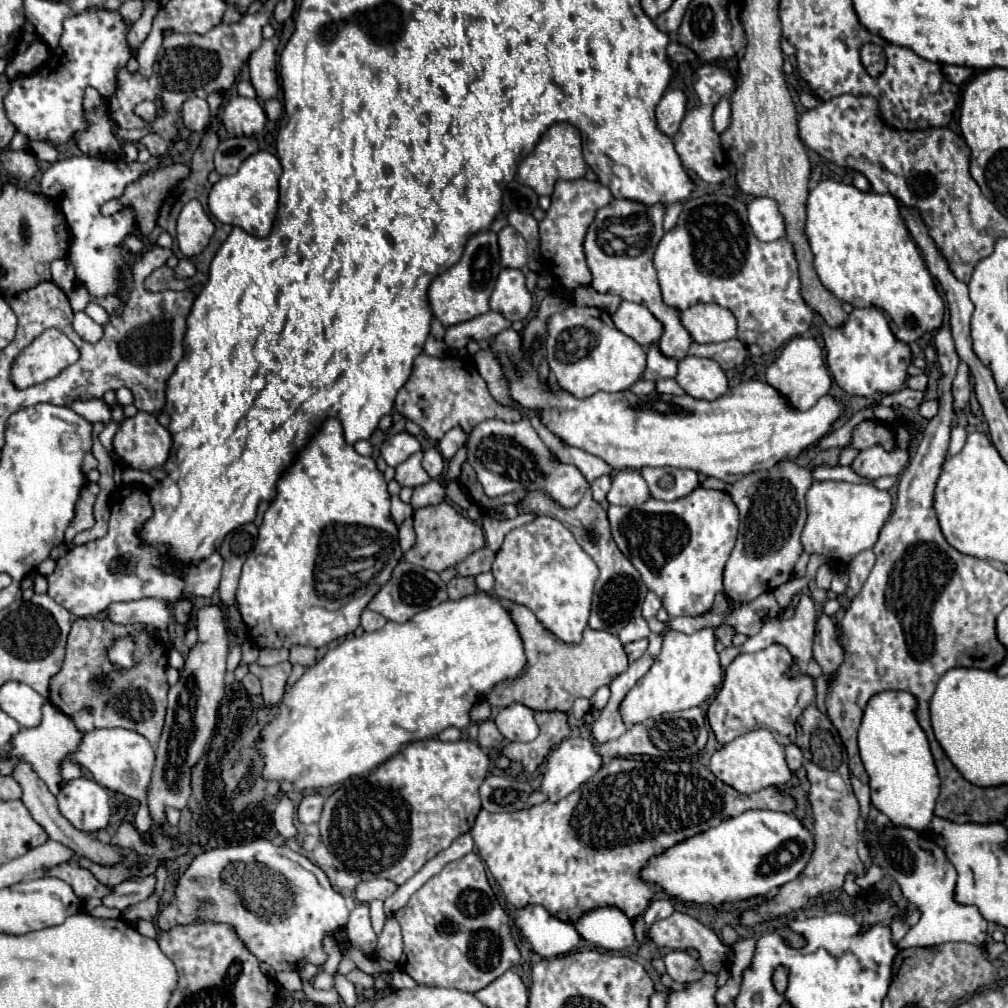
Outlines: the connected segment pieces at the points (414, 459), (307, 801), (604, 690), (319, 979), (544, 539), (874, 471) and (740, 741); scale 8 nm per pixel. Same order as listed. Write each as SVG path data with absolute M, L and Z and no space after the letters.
M415 452L413 456L409 456L403 464L397 466L395 480L397 480L401 486L411 486L411 488L417 488L417 486L427 484L431 478L429 478L429 474L423 470L421 460L423 460L423 452Z
M311 792L311 794L305 794L299 808L297 808L297 814L299 814L299 820L303 824L313 824L313 822L319 822L321 818L321 812L323 812L323 794L321 792Z
M601 686L601 688L593 694L593 698L591 698L589 702L591 702L591 706L593 706L595 710L603 710L605 704L607 704L607 700L609 700L609 686Z
M321 970L312 980L312 985L316 989L327 990L329 988L334 987L334 978L329 973Z
M537 516L533 522L511 530L497 552L491 572L499 598L527 606L559 640L571 644L581 642L591 614L599 568L593 558L581 550L565 524L551 516Z
M873 446L861 450L853 460L851 468L865 478L881 478L881 476L899 476L909 462L909 454L903 448L895 446L895 450L887 452L881 446Z
M763 728L741 734L727 746L721 746L719 750L715 750L715 754L711 756L711 762L709 762L709 770L719 780L733 786L739 794L751 794L761 788L767 788L767 786L781 786L781 784L789 782L789 778L791 778L791 770L785 762L783 746L775 742L775 738L769 730L763 730Z

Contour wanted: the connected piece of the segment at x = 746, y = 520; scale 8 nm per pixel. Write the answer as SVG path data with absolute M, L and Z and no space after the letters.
M783 460L775 464L771 470L763 472L753 472L743 476L739 482L733 484L729 496L733 498L735 506L739 508L741 514L741 526L739 526L739 536L737 544L725 564L725 578L723 578L723 588L725 594L733 602L751 602L763 592L773 592L781 584L789 582L793 578L793 568L795 562L799 560L803 548L801 548L801 530L805 526L807 510L805 510L805 492L813 484L811 472L807 468L797 466L791 460Z

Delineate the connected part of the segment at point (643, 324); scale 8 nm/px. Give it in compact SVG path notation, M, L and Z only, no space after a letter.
M623 300L619 310L613 314L613 322L643 348L657 344L663 336L663 324L645 306L635 302Z

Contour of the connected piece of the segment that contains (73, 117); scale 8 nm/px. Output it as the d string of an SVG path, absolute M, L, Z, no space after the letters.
M85 10L73 18L67 18L63 28L65 32L59 48L51 52L47 64L31 76L17 76L11 82L9 94L5 96L9 120L15 124L17 132L29 136L31 140L49 140L53 144L71 140L77 130L87 126L81 104L85 88L93 86L105 100L109 100L117 88L117 66L125 66L131 58L125 42L127 24L119 12Z

